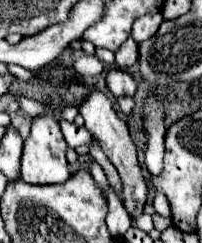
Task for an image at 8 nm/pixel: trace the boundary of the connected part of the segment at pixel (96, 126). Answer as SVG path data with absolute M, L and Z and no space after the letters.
M92 91L86 101L80 105L80 115L84 117L84 127L92 133L94 139L98 139L102 151L106 153L106 157L110 159L110 163L116 167L120 179L122 179L122 201L124 201L124 209L130 215L130 219L134 221L138 215L144 213L144 205L146 205L146 197L148 197L148 185L146 185L146 177L142 173L142 167L138 163L136 157L136 145L128 133L128 125L118 119L116 111L112 109L110 99L100 93L100 91Z

